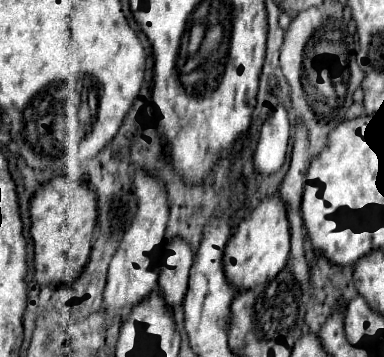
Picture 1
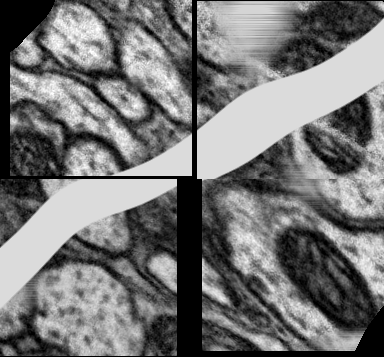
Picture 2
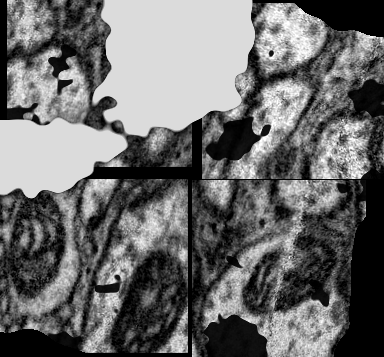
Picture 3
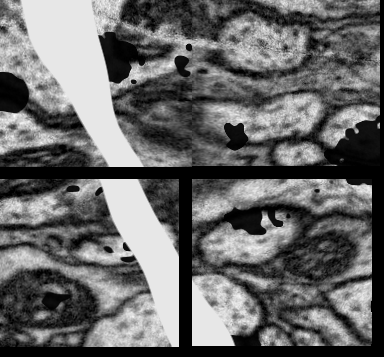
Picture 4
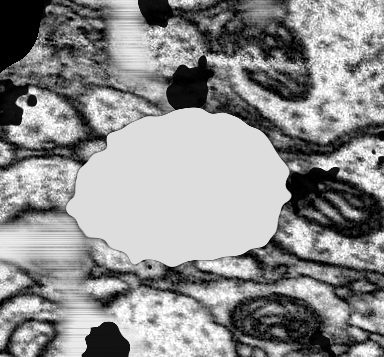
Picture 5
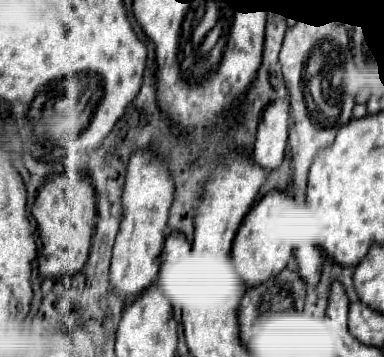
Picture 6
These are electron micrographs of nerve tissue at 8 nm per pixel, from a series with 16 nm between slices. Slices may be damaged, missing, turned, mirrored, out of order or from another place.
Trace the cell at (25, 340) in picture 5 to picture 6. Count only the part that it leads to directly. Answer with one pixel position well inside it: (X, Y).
(374, 329)

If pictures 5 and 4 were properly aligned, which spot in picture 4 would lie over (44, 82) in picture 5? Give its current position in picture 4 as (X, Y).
(356, 98)

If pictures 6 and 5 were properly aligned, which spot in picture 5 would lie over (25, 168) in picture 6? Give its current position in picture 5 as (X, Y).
(218, 13)

